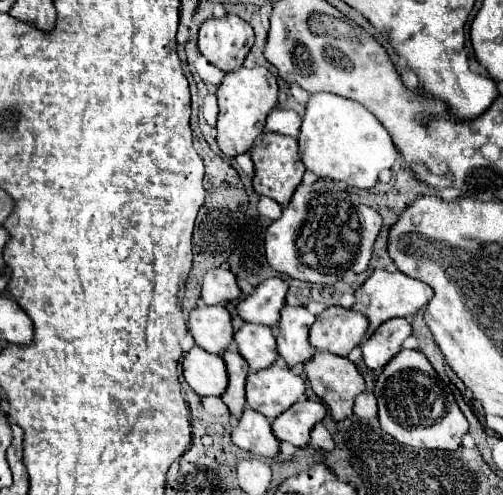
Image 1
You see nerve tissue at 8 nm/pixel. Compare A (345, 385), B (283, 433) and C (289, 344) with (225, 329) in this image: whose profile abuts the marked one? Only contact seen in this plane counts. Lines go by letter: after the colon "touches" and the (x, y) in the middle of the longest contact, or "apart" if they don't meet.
A: apart
B: apart
C: apart

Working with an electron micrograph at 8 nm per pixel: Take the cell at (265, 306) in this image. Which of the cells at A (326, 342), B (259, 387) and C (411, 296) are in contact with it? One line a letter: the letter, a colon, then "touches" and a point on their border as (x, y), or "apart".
A: apart
B: apart
C: apart

